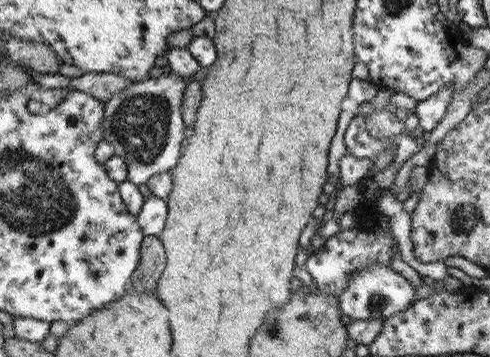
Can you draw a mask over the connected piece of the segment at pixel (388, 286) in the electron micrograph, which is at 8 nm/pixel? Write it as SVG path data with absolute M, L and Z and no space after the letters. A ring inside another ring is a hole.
M371 264L359 268L351 278L343 294L340 296L342 312L345 312L349 321L368 320L372 318L388 319L404 308L408 309L408 302L416 296L416 289L394 268L383 264Z

